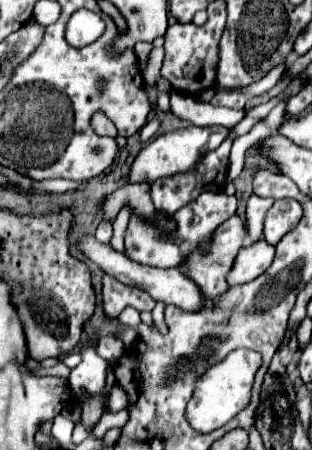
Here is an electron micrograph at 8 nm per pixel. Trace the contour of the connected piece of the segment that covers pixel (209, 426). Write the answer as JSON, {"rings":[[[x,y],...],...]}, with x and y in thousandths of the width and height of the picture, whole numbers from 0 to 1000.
{"rings":[[[760,776],[740,780],[715,802],[689,807],[631,842],[631,860],[599,898],[596,929],[612,949],[644,962],[670,962],[683,953],[715,949],[747,922],[760,922],[798,896],[798,869],[817,838],[817,824],[837,811],[837,789],[804,776]]]}

